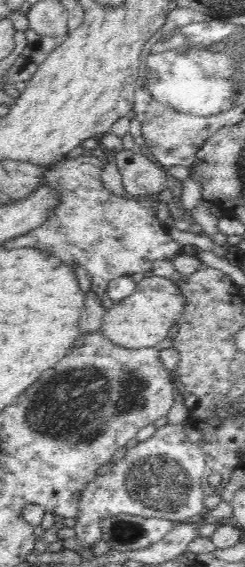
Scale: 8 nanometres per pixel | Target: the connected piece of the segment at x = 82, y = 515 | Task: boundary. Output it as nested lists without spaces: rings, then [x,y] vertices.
[[[166,424],[157,428],[150,438],[127,449],[125,457],[117,460],[105,475],[97,475],[81,491],[79,515],[73,519],[77,541],[85,548],[95,545],[101,539],[101,521],[121,513],[141,517],[160,517],[174,523],[200,519],[201,514],[206,511],[204,502],[207,495],[201,486],[205,466],[203,450],[197,442],[189,441],[183,432],[183,424]]]

